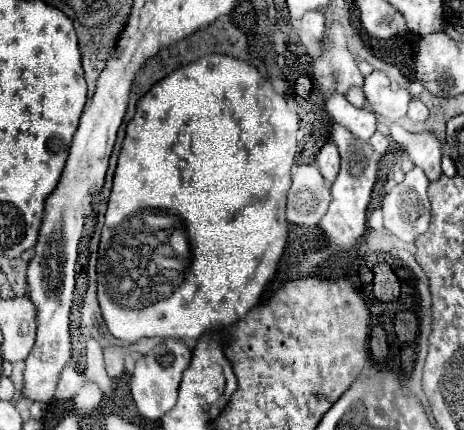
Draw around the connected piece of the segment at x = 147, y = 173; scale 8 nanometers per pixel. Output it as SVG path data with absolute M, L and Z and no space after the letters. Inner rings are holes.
M208 54L186 66L178 66L174 72L170 72L166 78L156 82L140 98L136 106L136 114L126 126L126 138L118 154L114 188L108 200L106 222L102 228L102 238L98 248L98 302L102 308L102 316L106 320L106 326L116 338L124 342L138 342L144 336L148 338L172 336L182 340L198 340L206 330L220 330L228 324L242 320L248 314L248 310L258 304L260 294L276 274L276 266L288 238L288 222L284 216L284 208L286 208L286 194L290 188L290 170L298 152L296 130L298 130L298 116L296 112L290 110L286 100L274 92L272 84L252 64L236 60L232 56ZM160 230L170 234L164 234L162 238L154 238L156 234L152 232L160 232ZM176 232L182 232L180 236L184 238L184 244L186 244L184 248L172 248L174 236L178 236ZM152 262L156 264L158 270L172 270L178 274L152 272Z

